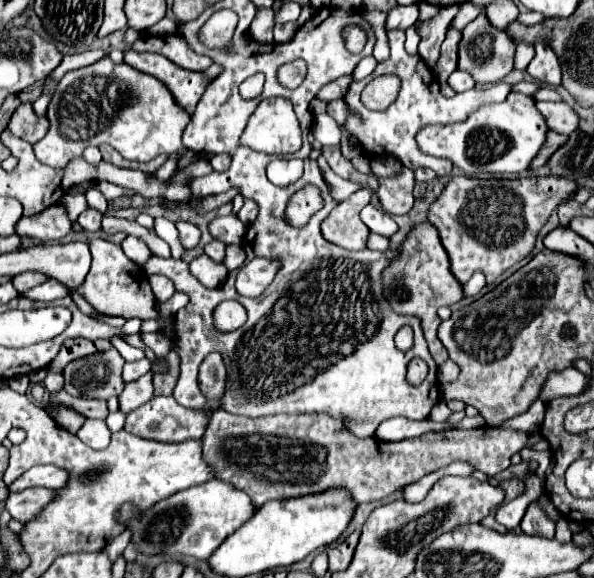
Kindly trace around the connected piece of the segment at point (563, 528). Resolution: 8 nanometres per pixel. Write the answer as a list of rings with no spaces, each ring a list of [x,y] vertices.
[[[565,518],[560,519],[556,523],[555,538],[561,543],[571,541],[572,533],[569,528],[569,522]]]

